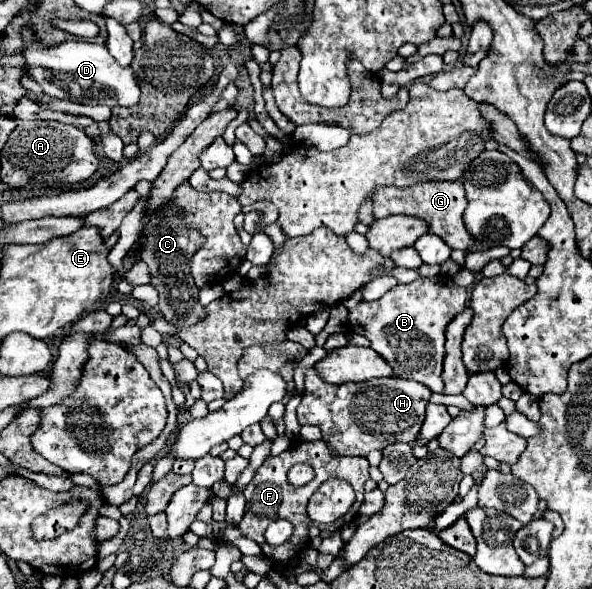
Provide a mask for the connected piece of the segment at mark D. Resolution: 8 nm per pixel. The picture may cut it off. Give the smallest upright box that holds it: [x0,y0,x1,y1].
[24,27,140,107]

